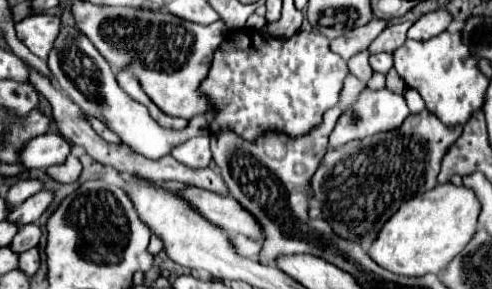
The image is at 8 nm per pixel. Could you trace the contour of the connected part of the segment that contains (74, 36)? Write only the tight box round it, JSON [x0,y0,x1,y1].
[47,26,213,158]

